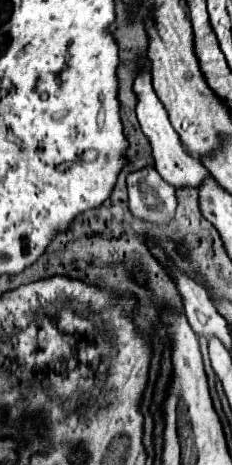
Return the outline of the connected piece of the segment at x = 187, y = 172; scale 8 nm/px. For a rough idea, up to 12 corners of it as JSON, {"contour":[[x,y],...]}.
{"contour":[[150,75],[136,79],[138,119],[156,171],[200,187],[210,171],[182,149]]}

